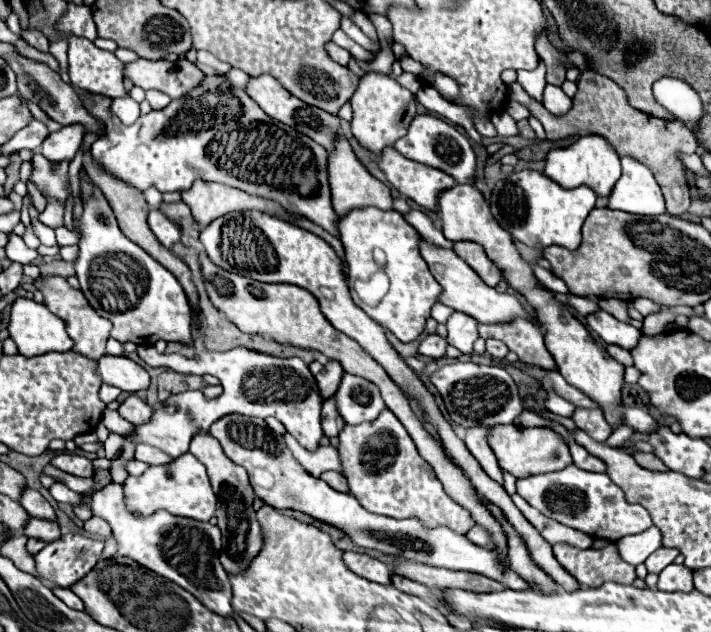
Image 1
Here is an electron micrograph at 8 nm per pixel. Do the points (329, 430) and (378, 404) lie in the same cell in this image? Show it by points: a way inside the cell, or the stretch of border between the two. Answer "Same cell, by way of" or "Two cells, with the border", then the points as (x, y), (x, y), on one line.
Two cells, with the border (335, 395), (336, 406), (339, 415), (342, 416), (342, 418), (344, 418), (344, 422), (346, 422), (347, 425)

